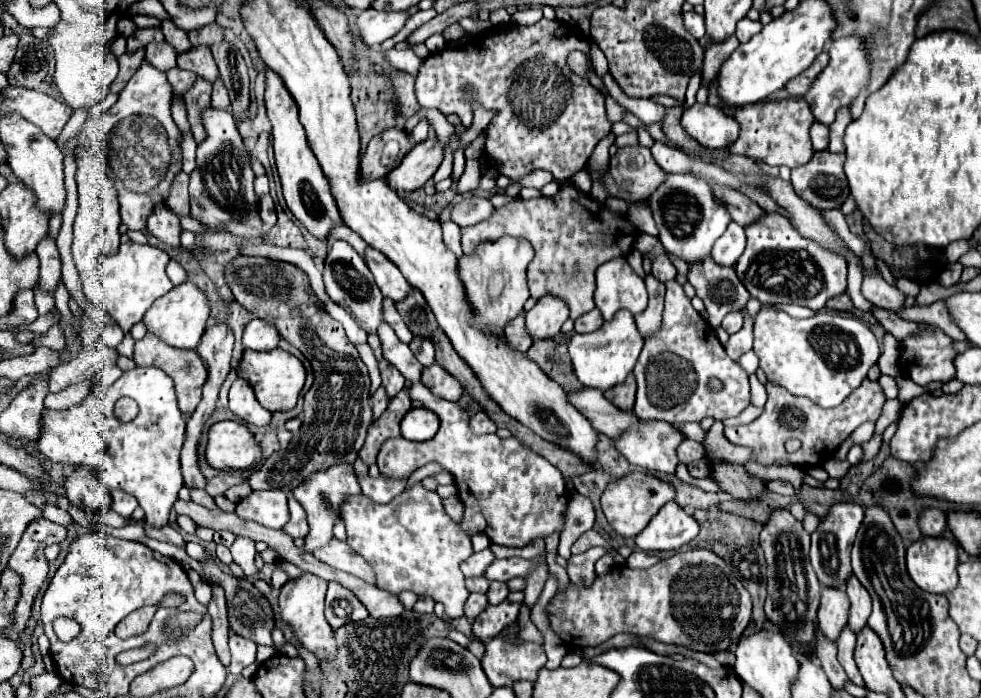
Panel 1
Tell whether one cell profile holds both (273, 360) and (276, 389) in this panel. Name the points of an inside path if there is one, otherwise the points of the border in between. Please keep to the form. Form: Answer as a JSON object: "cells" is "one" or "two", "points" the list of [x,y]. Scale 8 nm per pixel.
{"cells":"one","points":[[271,376]]}

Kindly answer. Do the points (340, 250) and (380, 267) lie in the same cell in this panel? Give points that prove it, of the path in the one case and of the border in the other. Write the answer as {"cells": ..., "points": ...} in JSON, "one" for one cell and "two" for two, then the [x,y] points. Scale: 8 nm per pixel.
{"cells":"two","points":[[364,257],[365,263],[371,270],[372,276],[375,278],[376,284],[379,286],[384,298]]}

